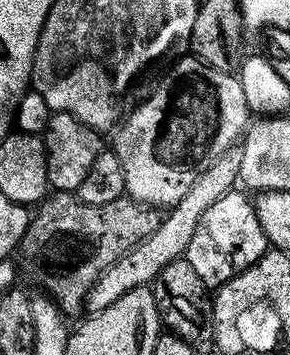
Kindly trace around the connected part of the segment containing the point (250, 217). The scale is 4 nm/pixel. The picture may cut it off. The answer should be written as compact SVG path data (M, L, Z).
M235 188L220 196L220 200L200 216L200 224L196 224L196 232L192 232L184 258L207 288L217 288L232 280L232 276L244 272L244 268L256 264L267 249L264 228L260 228L260 220L256 218L251 195Z

